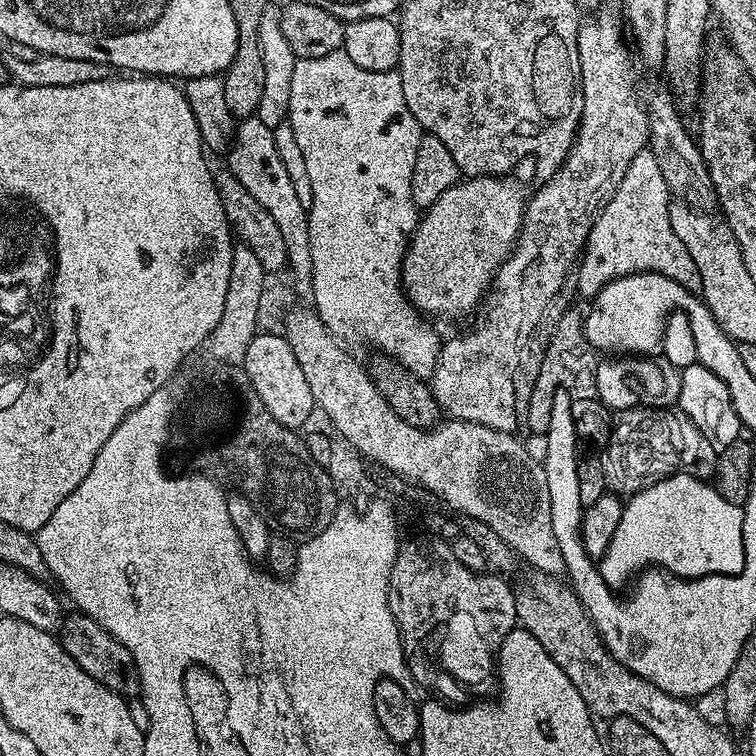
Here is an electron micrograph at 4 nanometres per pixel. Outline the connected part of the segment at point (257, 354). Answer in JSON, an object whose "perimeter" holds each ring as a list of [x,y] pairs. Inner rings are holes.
{"perimeter":[[[257,331],[256,337],[244,355],[242,365],[245,374],[250,378],[258,398],[262,398],[262,406],[282,422],[282,426],[293,430],[305,427],[304,423],[311,418],[316,408],[314,394],[310,394],[310,386],[302,374],[302,366],[298,366],[298,358],[294,358],[294,350],[290,342],[279,331]]]}

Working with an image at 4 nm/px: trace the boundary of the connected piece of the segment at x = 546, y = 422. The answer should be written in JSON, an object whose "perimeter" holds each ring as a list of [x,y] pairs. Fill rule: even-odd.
{"perimeter":[[[567,310],[558,318],[534,390],[526,393],[528,405],[525,408],[523,405],[522,420],[523,423],[524,420],[528,423],[529,430],[537,438],[543,437],[550,430],[550,414],[554,410],[554,402],[561,393],[567,394],[572,400],[590,399],[596,395],[595,374],[598,372],[601,357],[586,338],[581,313],[574,311]]]}

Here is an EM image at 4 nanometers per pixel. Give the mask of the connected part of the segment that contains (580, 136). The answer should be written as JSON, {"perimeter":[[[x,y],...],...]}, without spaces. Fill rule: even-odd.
{"perimeter":[[[581,23],[578,29],[578,66],[580,67],[580,93],[582,110],[576,137],[570,146],[570,154],[558,166],[549,180],[543,181],[536,193],[531,193],[524,209],[524,221],[516,246],[508,255],[504,265],[496,271],[494,287],[491,289],[487,306],[483,309],[484,321],[473,332],[464,337],[452,336],[440,346],[438,362],[430,377],[430,387],[441,409],[451,419],[474,422],[490,426],[499,432],[515,433],[518,424],[518,393],[514,386],[514,372],[518,358],[527,339],[534,334],[551,299],[558,294],[570,273],[577,267],[584,247],[588,245],[588,235],[594,222],[602,214],[606,202],[614,198],[614,190],[626,175],[630,161],[643,148],[648,147],[648,110],[642,99],[642,92],[636,89],[636,68],[632,56],[620,37],[616,24]]]}

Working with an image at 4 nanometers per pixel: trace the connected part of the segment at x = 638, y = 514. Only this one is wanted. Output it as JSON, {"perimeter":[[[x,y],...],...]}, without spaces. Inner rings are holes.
{"perimeter":[[[687,472],[672,473],[650,487],[629,497],[623,505],[620,523],[608,544],[603,558],[597,563],[603,581],[614,590],[625,586],[641,571],[655,568],[684,579],[704,576],[736,576],[745,566],[744,510],[731,504],[716,488]]]}

